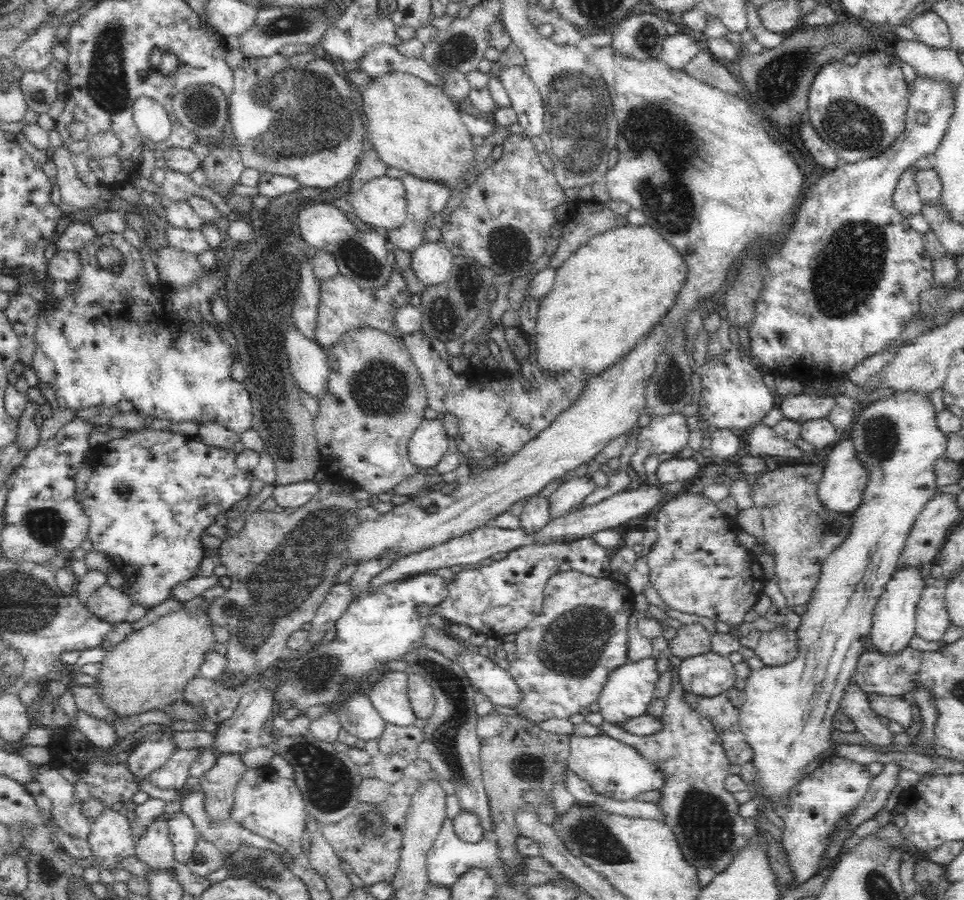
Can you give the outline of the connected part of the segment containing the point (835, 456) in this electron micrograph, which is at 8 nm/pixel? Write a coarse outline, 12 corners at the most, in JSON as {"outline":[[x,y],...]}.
{"outline":[[851,438],[828,453],[820,503],[835,512],[860,506],[867,468]]}

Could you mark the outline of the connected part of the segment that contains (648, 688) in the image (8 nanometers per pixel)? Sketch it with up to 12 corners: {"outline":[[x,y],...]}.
{"outline":[[652,657],[608,675],[594,708],[622,726],[655,698]]}

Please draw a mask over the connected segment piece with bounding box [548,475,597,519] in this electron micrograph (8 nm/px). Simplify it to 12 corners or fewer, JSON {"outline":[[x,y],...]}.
{"outline":[[572,478],[548,498],[550,519],[571,513],[597,488]]}

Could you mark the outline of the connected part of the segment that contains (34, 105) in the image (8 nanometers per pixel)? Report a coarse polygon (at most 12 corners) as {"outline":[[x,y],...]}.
{"outline":[[24,71],[19,82],[27,108],[48,112],[57,82],[42,71]]}

